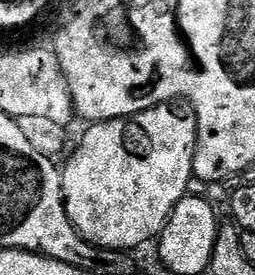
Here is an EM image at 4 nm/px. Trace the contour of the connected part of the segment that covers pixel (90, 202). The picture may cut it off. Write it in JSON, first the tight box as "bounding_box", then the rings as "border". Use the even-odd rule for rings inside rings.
{"bounding_box":[62,105,196,251],"border":[[[161,105],[151,107],[145,111],[140,111],[137,115],[129,115],[126,119],[111,119],[105,123],[93,123],[87,128],[88,132],[76,144],[76,151],[67,156],[62,167],[62,182],[64,184],[64,208],[70,217],[70,221],[76,226],[76,231],[87,243],[92,243],[96,247],[104,247],[107,251],[126,251],[142,245],[142,241],[156,239],[164,231],[164,226],[168,224],[168,219],[172,215],[172,210],[178,205],[178,201],[189,194],[188,182],[194,176],[192,174],[192,162],[194,161],[194,149],[196,148],[196,117],[191,110],[175,111],[175,106]]]}

